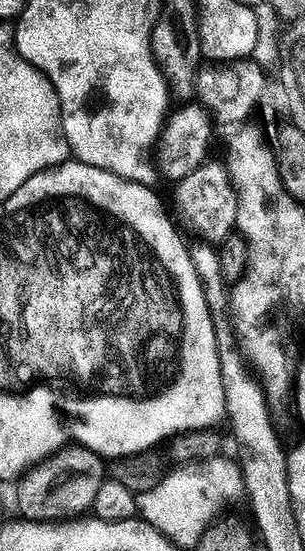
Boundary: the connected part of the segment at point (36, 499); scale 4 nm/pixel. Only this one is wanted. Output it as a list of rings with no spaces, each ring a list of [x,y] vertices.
[[[68,445],[61,451],[50,455],[43,463],[37,463],[22,476],[18,487],[18,511],[23,520],[39,524],[53,524],[55,521],[70,521],[75,517],[82,517],[93,508],[96,493],[100,491],[104,480],[104,460],[95,451],[86,447]]]

